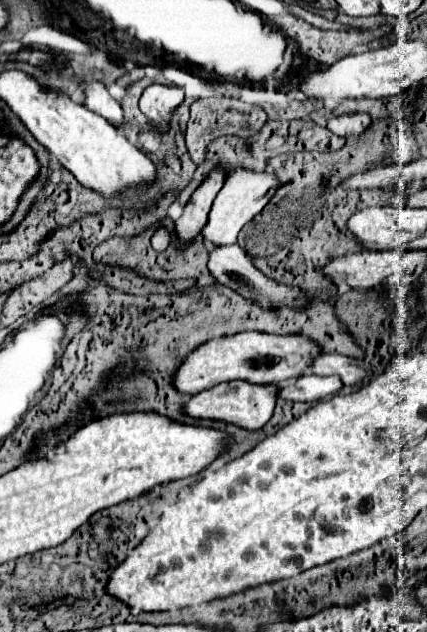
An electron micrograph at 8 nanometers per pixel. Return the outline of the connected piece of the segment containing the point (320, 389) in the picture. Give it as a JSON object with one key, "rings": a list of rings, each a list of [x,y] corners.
{"rings":[[[301,375],[293,385],[293,397],[287,397],[291,389],[281,389],[279,397],[293,399],[293,401],[319,401],[337,393],[343,387],[341,379],[335,377],[319,377],[319,375]]]}

